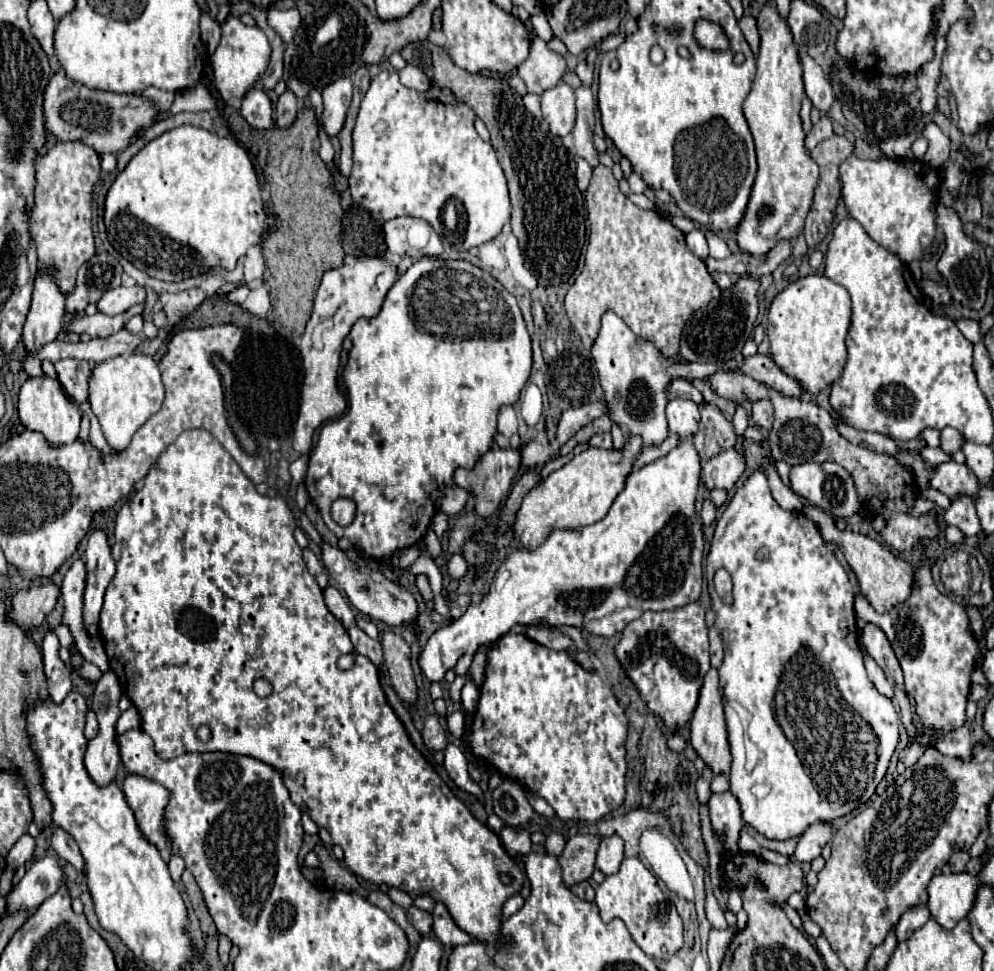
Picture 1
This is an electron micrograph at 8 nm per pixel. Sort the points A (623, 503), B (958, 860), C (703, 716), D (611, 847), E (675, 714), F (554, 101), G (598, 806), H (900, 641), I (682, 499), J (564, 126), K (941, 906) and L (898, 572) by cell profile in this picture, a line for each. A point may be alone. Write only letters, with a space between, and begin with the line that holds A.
A I
B
C
D
E
F J
G
H
K
L

